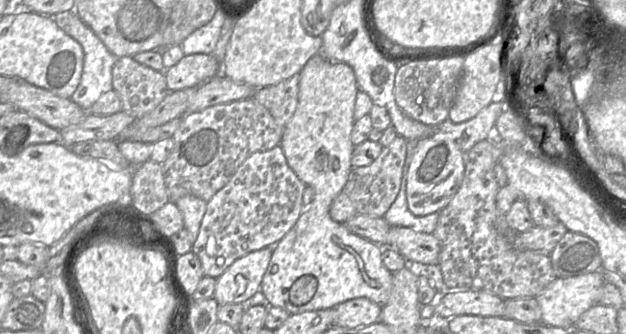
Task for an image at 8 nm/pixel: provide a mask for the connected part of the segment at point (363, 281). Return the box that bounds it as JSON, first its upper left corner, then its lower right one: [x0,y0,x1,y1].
[260,54,393,314]

